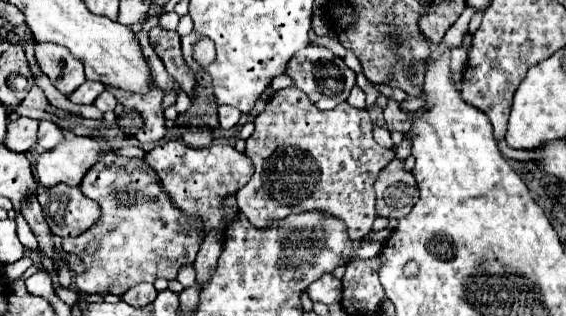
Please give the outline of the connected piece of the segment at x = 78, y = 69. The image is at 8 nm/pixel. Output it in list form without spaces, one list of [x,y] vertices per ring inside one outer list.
[[[35,43],[35,57],[41,71],[63,95],[71,95],[81,83],[85,83],[83,63],[79,63],[79,59],[75,59],[65,47],[55,43]]]

